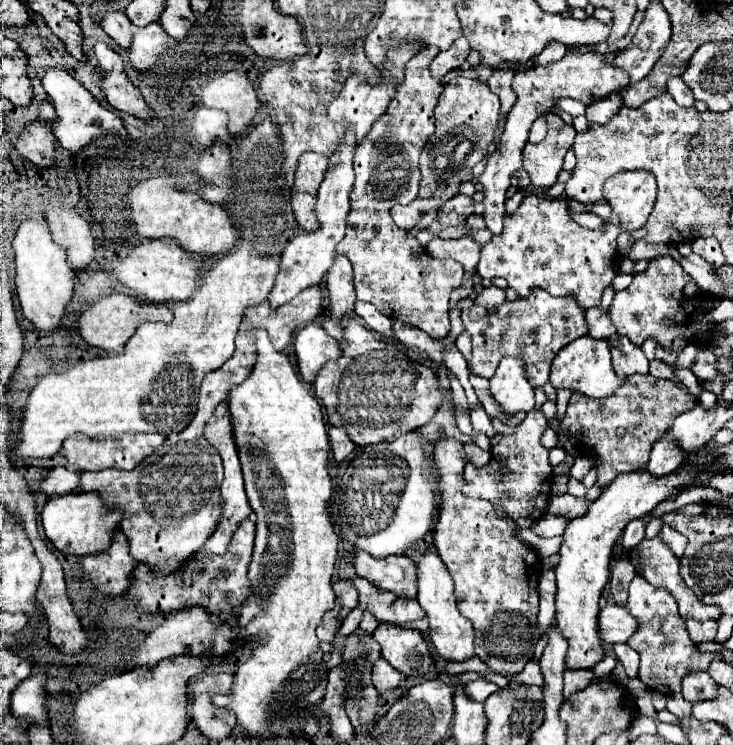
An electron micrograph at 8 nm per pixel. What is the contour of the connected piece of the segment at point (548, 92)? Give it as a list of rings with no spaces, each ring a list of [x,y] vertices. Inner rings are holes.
[[[567,52],[559,62],[515,74],[513,90],[517,94],[517,102],[511,108],[511,112],[507,114],[507,124],[505,124],[505,132],[501,136],[501,144],[497,146],[493,156],[487,158],[487,166],[485,166],[483,174],[479,176],[479,182],[483,184],[483,194],[485,194],[483,220],[493,234],[499,234],[503,228],[505,192],[509,188],[509,178],[515,170],[521,168],[523,146],[527,144],[531,124],[541,116],[541,112],[551,108],[553,102],[561,96],[569,96],[569,98],[579,100],[589,106],[613,92],[621,92],[623,88],[625,88],[625,74],[621,74],[619,70],[613,70],[611,64],[605,64],[599,58],[599,54],[593,54],[593,52],[587,52],[587,54]]]

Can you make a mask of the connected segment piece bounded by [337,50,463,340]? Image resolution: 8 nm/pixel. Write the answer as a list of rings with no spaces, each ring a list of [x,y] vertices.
[[[423,50],[407,64],[405,80],[397,86],[385,114],[377,118],[369,138],[355,150],[351,212],[347,218],[347,234],[337,244],[337,252],[345,254],[353,264],[357,300],[371,302],[381,314],[409,322],[431,338],[443,340],[449,336],[449,298],[461,286],[463,268],[455,260],[435,260],[429,256],[389,216],[391,206],[411,204],[417,198],[421,180],[419,156],[435,130],[433,108],[443,92],[443,84],[429,72],[433,56],[435,50]]]

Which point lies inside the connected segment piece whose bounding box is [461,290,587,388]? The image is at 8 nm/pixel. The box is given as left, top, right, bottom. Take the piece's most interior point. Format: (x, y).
(536, 329)

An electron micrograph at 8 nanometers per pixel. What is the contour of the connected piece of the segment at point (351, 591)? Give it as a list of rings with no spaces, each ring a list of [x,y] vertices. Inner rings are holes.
[[[339,580],[339,582],[333,582],[333,588],[335,588],[335,596],[337,596],[337,602],[341,604],[341,610],[339,610],[339,620],[343,620],[347,616],[347,610],[353,610],[357,606],[357,590],[351,586],[351,582],[347,580]]]

